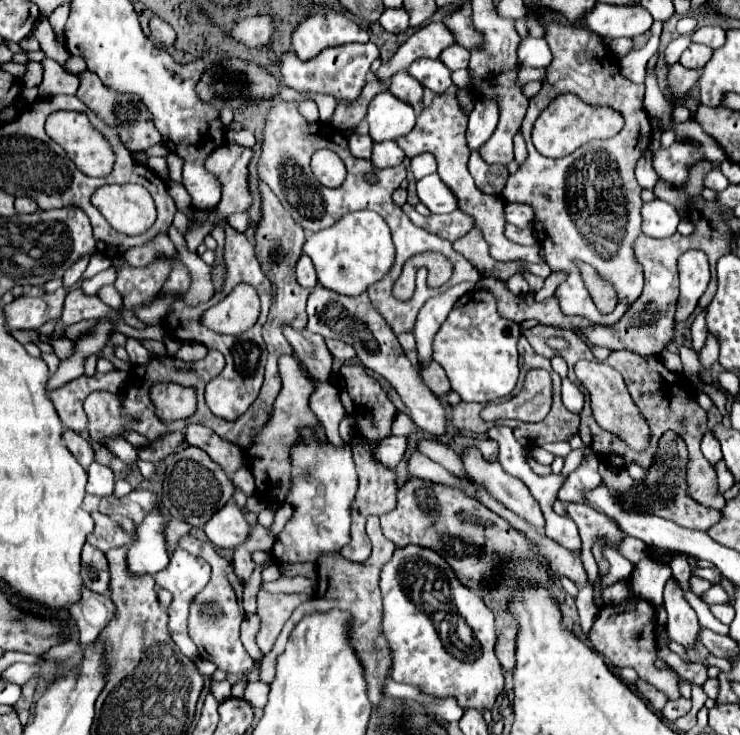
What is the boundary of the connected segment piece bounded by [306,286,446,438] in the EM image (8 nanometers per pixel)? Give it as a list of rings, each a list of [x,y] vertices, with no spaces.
[[[316,286],[310,292],[306,312],[308,312],[306,328],[310,332],[322,334],[324,338],[334,338],[334,340],[352,344],[356,348],[360,364],[366,366],[368,370],[380,374],[382,378],[386,378],[394,386],[394,390],[398,390],[398,394],[402,396],[402,402],[410,410],[410,418],[414,420],[416,426],[420,426],[422,430],[430,432],[436,438],[446,434],[446,412],[444,412],[442,404],[422,384],[422,378],[418,376],[416,368],[406,358],[396,334],[392,332],[388,322],[380,316],[380,312],[370,304],[370,298],[366,294],[356,296],[356,298],[346,298],[346,296],[338,296],[336,292],[326,292],[326,288]]]

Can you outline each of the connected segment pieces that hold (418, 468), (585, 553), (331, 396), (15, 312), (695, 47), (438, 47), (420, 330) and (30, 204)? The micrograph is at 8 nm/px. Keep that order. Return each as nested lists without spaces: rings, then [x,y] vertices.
[[[414,454],[408,462],[408,470],[412,476],[416,478],[424,478],[424,480],[432,480],[432,482],[440,482],[440,484],[446,484],[446,486],[456,486],[460,490],[464,490],[466,494],[474,494],[476,492],[476,486],[470,484],[468,480],[462,480],[462,478],[456,478],[452,476],[446,468],[442,468],[440,464],[432,462],[428,456],[424,454]]]
[[[568,502],[566,504],[566,514],[576,522],[578,530],[580,530],[582,541],[581,560],[588,574],[588,581],[592,582],[597,606],[602,607],[603,600],[600,593],[598,565],[591,551],[592,544],[598,536],[606,536],[608,544],[618,544],[624,536],[622,536],[622,532],[618,532],[618,528],[614,528],[614,524],[610,524],[610,520],[606,520],[606,516],[602,516],[602,512],[594,512],[594,508],[590,508],[588,504]]]
[[[306,372],[306,378],[314,384],[314,392],[310,396],[310,410],[324,426],[326,438],[330,438],[330,440],[334,440],[334,444],[338,444],[338,440],[342,440],[338,434],[338,424],[346,416],[340,396],[338,396],[338,388],[316,380],[310,372]]]
[[[32,288],[28,296],[20,296],[4,306],[6,324],[16,330],[38,330],[50,320],[60,320],[66,294],[64,288],[58,288],[54,294]]]
[[[690,44],[680,56],[680,64],[684,68],[702,70],[710,58],[712,58],[712,48],[702,46],[702,44]]]
[[[430,22],[422,28],[418,28],[402,46],[400,50],[384,64],[384,68],[378,68],[374,76],[388,84],[390,76],[394,76],[398,70],[408,68],[418,58],[438,58],[440,52],[448,46],[456,44],[454,34],[446,28],[442,22]]]
[[[462,282],[456,284],[454,288],[448,288],[446,292],[432,296],[422,310],[418,312],[416,324],[414,324],[414,334],[416,334],[416,348],[418,348],[418,360],[420,364],[428,364],[432,360],[432,338],[446,320],[448,312],[456,304],[458,298],[462,298],[468,290],[474,290],[472,282]]]
[[[26,196],[16,198],[14,208],[16,208],[16,212],[20,212],[20,214],[32,214],[32,212],[38,210],[38,206],[34,204],[34,200],[30,200],[30,198],[26,198]]]

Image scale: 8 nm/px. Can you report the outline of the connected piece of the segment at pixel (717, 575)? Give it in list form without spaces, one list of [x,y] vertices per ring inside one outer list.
[[[715,566],[711,568],[697,568],[692,572],[696,576],[707,579],[712,584],[718,584],[722,578],[722,573]]]

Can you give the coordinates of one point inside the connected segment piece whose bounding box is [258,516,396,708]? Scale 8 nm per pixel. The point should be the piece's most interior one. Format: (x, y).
(352, 586)

